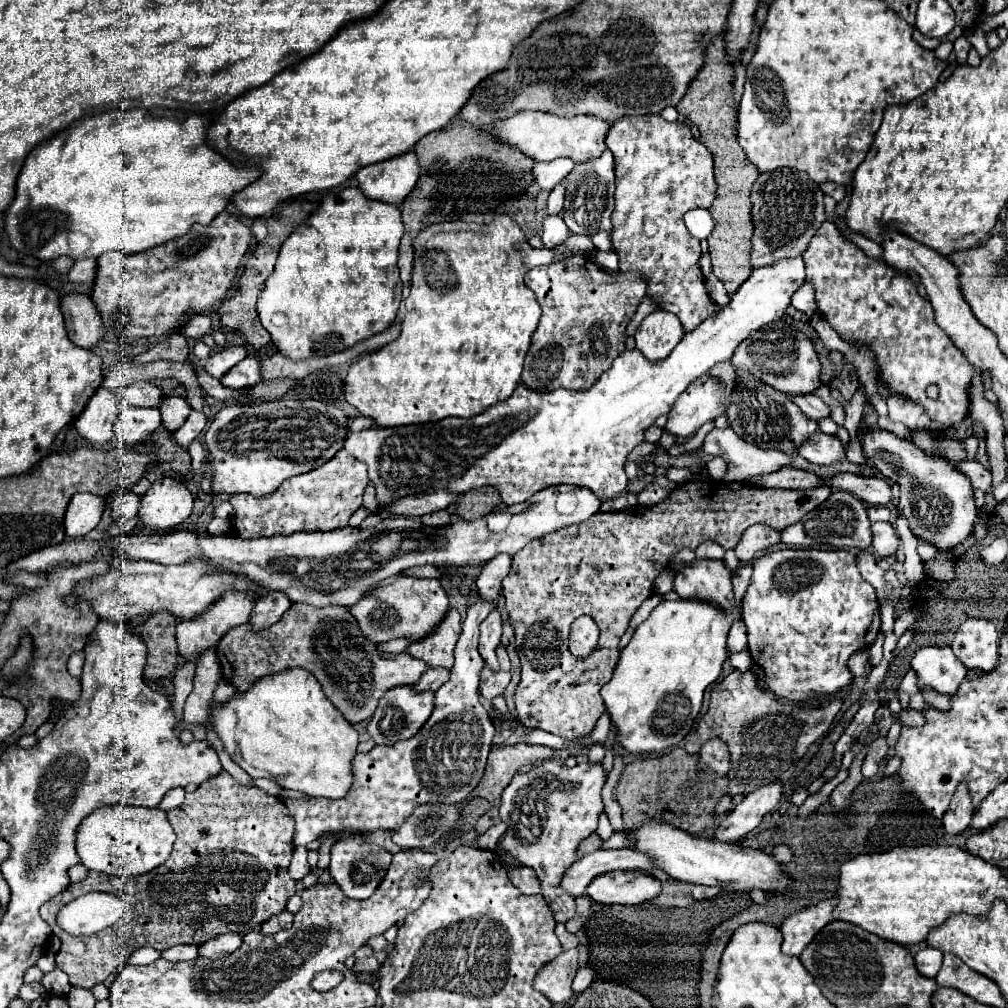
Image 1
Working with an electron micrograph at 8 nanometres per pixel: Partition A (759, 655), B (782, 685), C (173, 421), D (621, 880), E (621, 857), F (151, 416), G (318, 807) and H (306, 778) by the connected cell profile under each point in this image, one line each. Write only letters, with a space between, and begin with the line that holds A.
A B
C
D
E
F
G
H

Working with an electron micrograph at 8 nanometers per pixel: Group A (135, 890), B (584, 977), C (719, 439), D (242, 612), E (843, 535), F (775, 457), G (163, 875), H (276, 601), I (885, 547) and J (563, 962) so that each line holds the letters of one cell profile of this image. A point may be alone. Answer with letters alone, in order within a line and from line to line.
A G
B
C F
D
E
H
I
J

